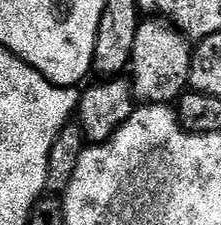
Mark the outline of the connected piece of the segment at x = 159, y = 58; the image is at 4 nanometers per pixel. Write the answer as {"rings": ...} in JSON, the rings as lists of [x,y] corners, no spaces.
{"rings":[[[146,18],[139,23],[132,61],[132,87],[143,105],[173,105],[190,83],[192,44],[181,32],[158,18]]]}

